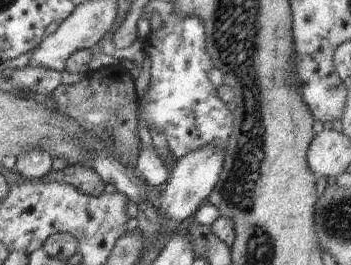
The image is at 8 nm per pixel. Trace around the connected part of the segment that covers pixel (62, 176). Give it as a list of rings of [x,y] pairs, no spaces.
[[[71,166],[59,171],[49,171],[43,179],[44,183],[59,182],[72,185],[78,192],[97,197],[104,192],[105,183],[99,174],[90,166]]]

